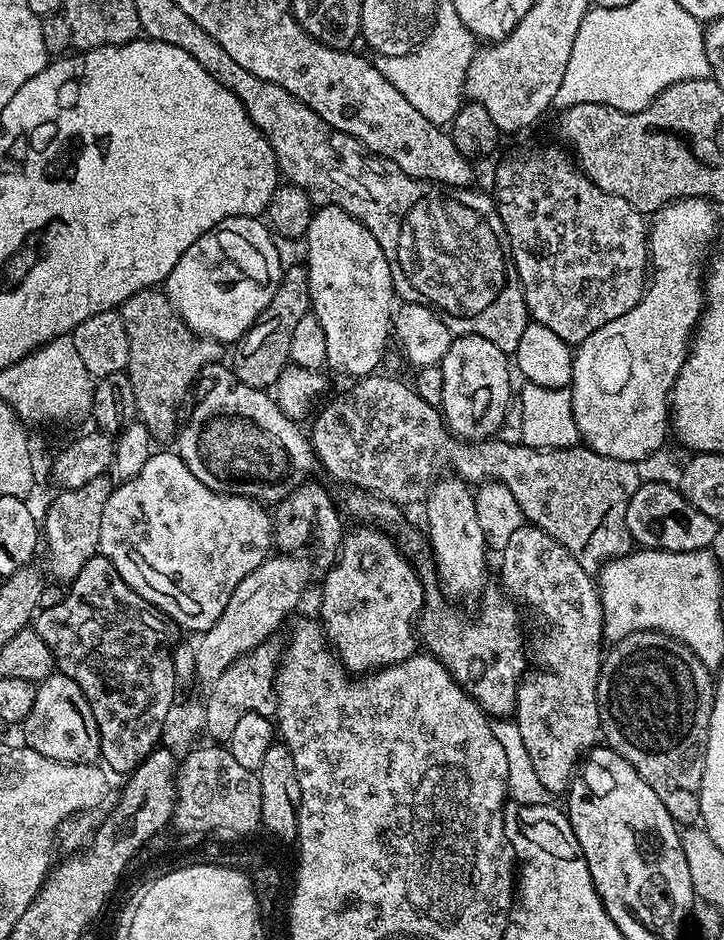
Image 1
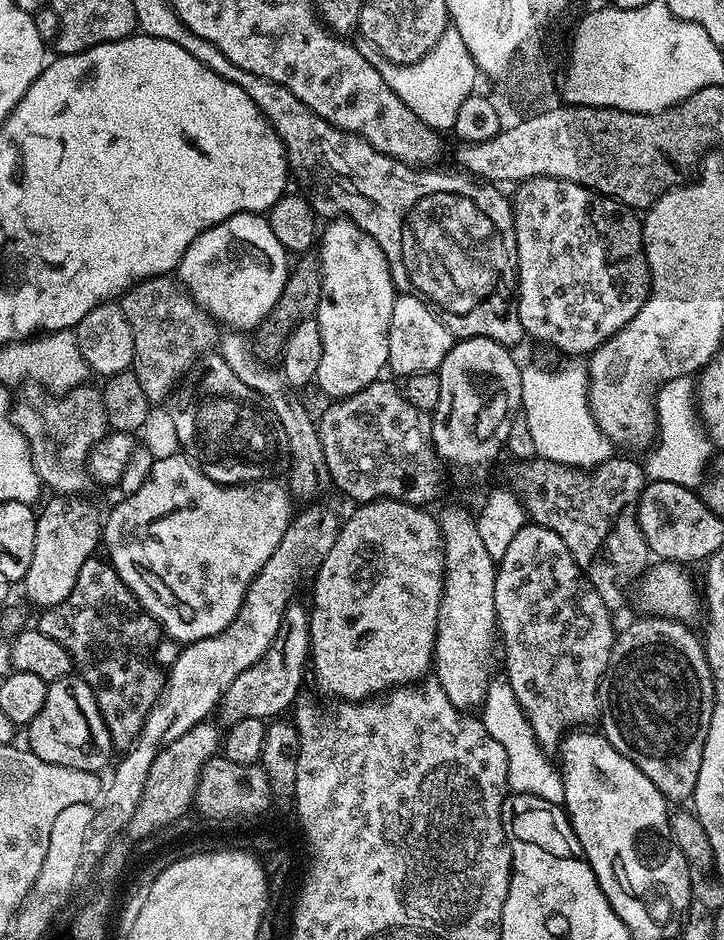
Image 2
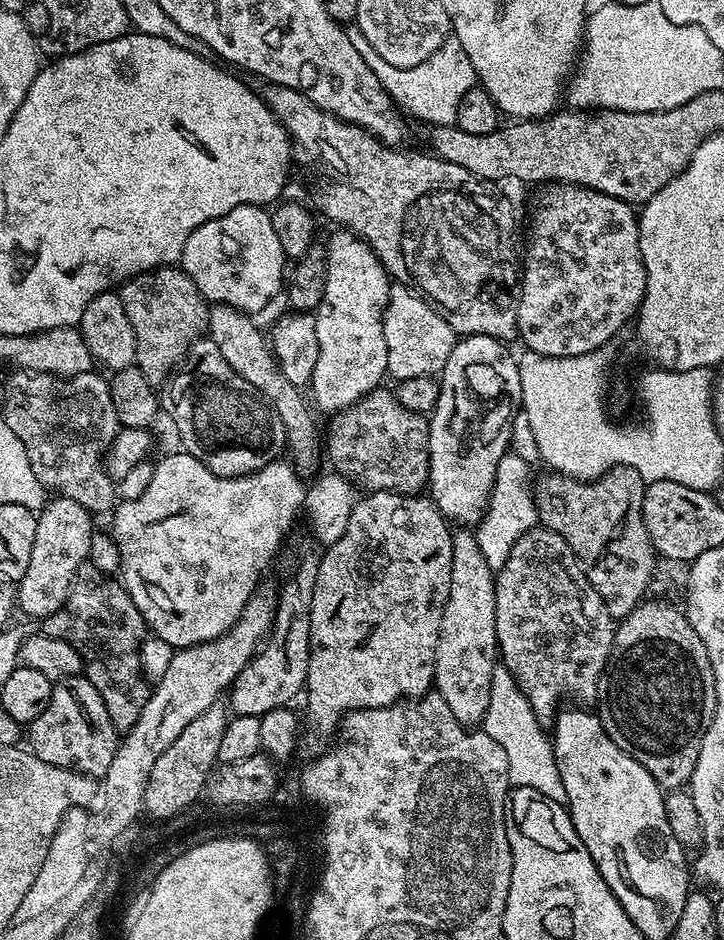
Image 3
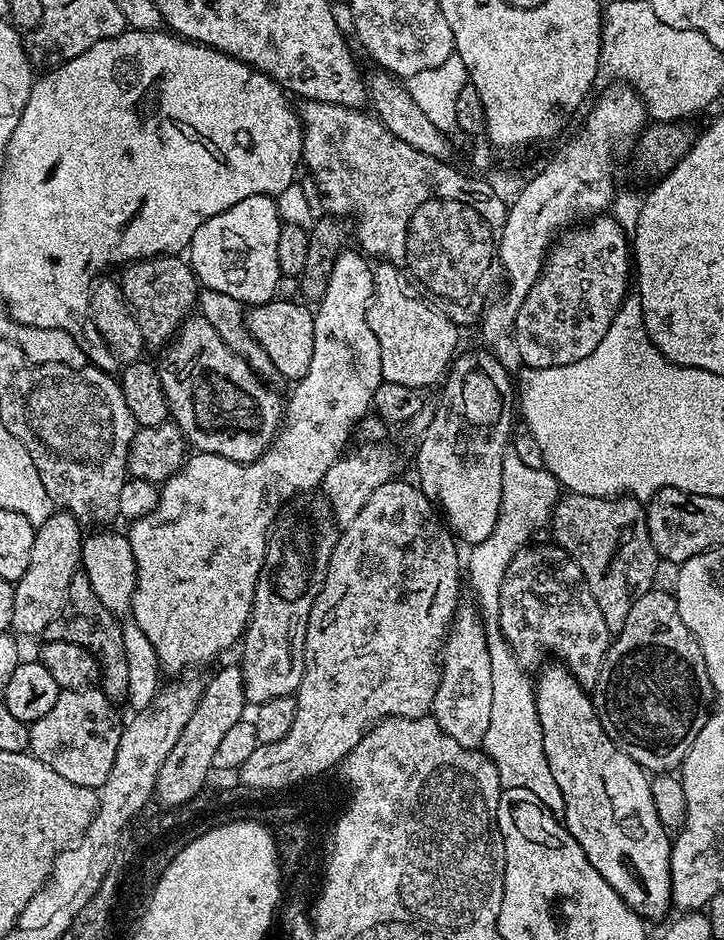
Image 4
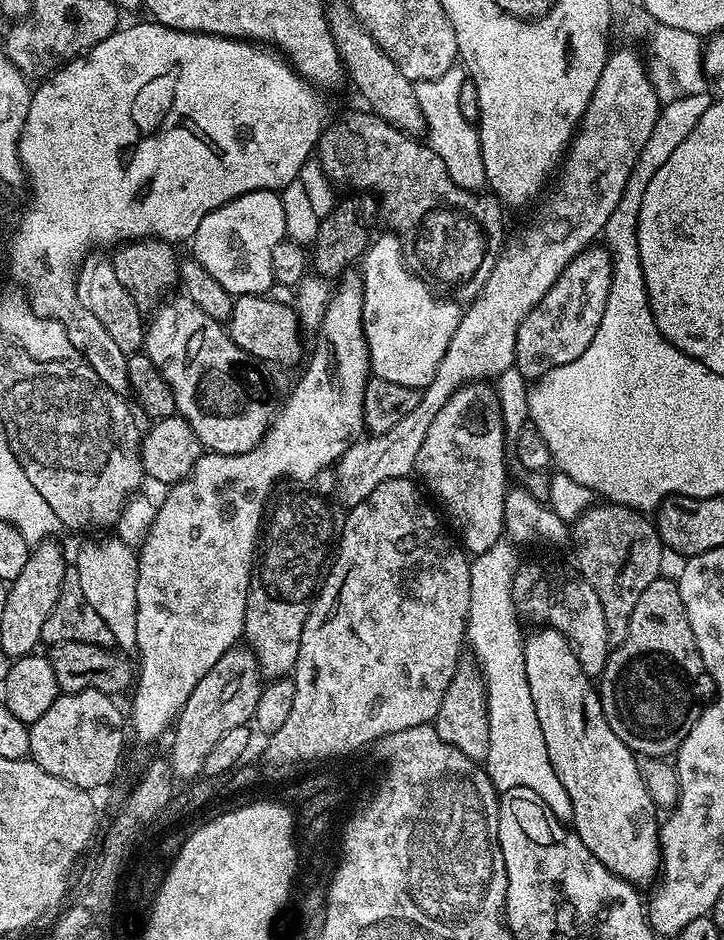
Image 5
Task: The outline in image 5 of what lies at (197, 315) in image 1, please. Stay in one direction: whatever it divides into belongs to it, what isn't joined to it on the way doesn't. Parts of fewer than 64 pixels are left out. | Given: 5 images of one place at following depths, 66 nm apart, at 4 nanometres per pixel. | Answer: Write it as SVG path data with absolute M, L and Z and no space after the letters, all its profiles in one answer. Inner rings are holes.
M276 190L267 192L247 192L237 200L231 200L218 210L206 214L202 218L202 226L198 226L196 235L190 241L191 255L222 286L232 297L242 295L261 295L267 293L268 287L273 287L274 281L270 270L270 254L274 254L274 246L285 239L288 228L289 213L282 206L281 193Z

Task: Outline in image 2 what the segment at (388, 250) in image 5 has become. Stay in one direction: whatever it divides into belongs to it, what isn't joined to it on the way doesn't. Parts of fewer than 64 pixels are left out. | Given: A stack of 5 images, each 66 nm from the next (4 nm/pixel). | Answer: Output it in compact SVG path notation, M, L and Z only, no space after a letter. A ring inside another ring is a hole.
M397 295L394 302L394 314L390 318L390 326L388 327L388 368L391 371L396 371L400 378L436 372L443 359L446 358L447 352L451 350L453 343L452 331L432 313L431 307L419 295Z

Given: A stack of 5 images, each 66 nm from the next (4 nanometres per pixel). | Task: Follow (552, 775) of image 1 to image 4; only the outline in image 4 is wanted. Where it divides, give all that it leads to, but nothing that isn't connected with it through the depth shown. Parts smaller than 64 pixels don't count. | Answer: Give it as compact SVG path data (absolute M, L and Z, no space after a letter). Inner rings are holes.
M552 542L536 543L520 548L510 566L506 566L500 595L500 633L507 638L512 653L525 670L539 669L547 656L557 656L554 658L583 688L595 689L613 633L608 631L582 570L567 550Z

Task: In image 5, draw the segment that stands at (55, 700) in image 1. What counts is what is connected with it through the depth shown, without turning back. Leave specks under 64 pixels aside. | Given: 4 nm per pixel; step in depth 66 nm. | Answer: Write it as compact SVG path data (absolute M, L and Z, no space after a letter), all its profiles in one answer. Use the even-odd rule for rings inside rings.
M86 690L69 692L56 697L54 706L30 725L28 756L46 774L62 778L85 790L104 788L120 768L120 755L124 752L126 716L120 713L117 701L104 692Z

